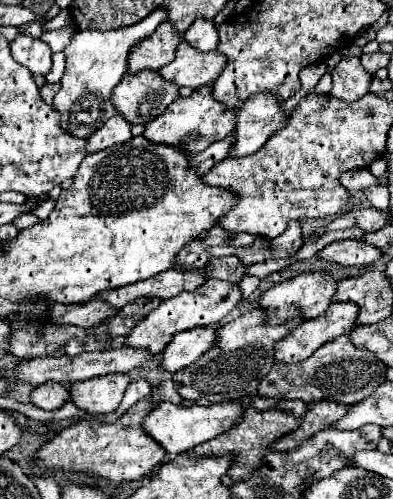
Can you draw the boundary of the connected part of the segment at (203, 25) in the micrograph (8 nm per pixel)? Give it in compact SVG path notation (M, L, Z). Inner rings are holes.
M199 17L187 31L185 31L185 41L189 45L193 45L195 49L199 51L213 51L217 49L217 43L219 43L219 33L217 33L217 27L211 19L205 19L205 17Z

